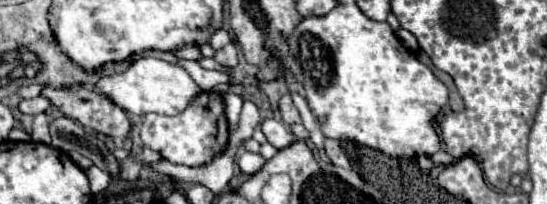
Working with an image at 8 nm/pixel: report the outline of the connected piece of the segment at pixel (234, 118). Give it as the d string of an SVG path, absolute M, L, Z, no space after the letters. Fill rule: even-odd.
M235 94L225 96L225 112L227 112L227 120L229 120L229 130L235 130L239 124L241 104L243 104L241 96L235 96Z

